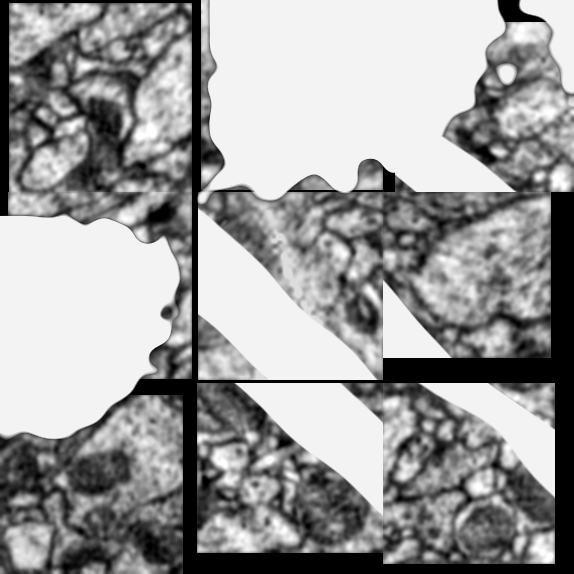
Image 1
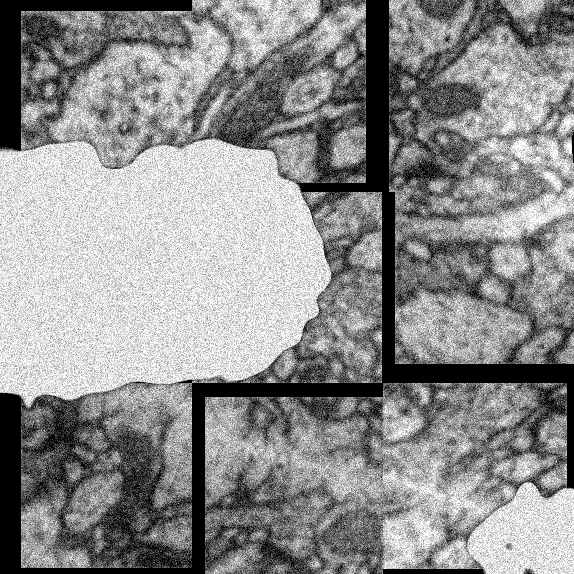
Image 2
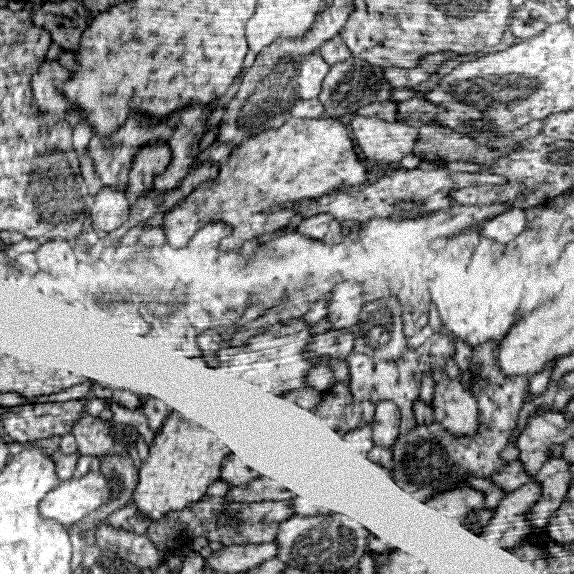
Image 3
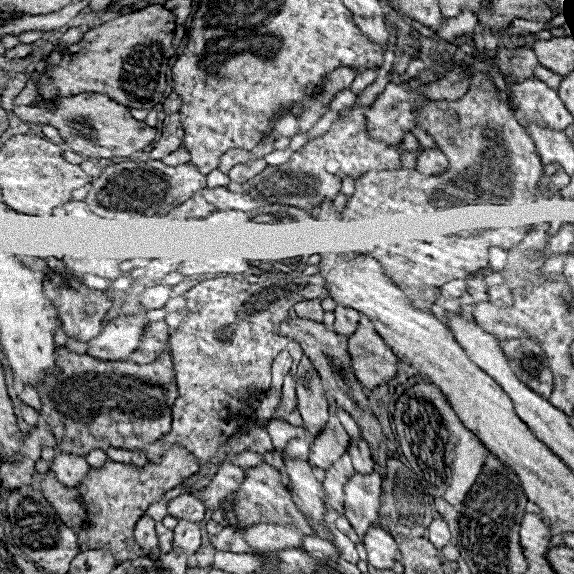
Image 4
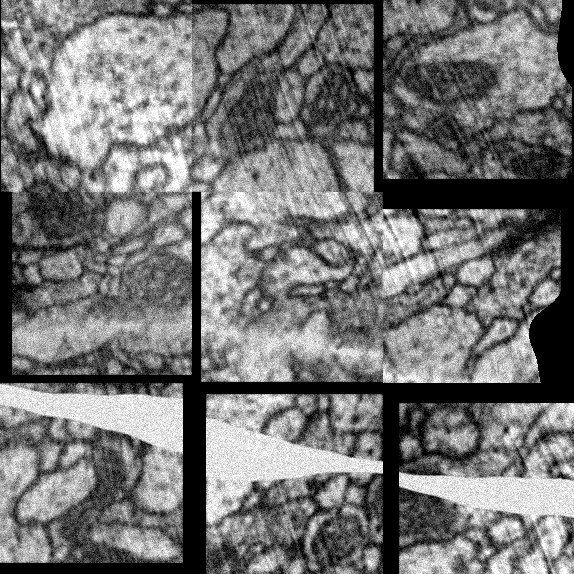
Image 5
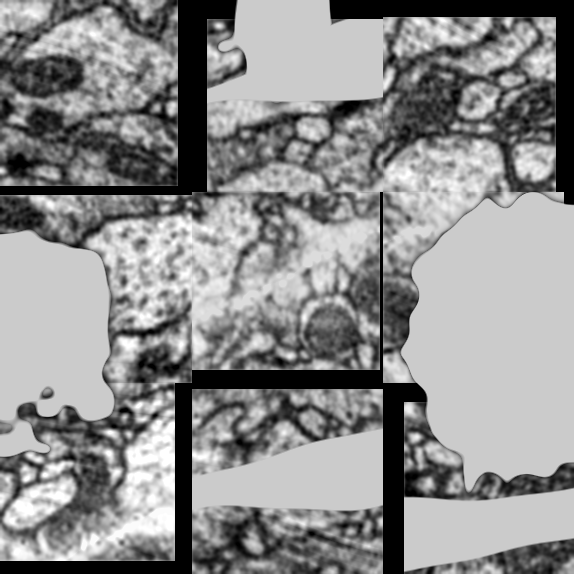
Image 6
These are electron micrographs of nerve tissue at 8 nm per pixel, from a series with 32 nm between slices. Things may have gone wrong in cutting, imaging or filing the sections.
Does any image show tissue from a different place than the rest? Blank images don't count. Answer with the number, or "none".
4

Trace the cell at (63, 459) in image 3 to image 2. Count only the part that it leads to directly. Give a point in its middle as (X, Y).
(74, 471)

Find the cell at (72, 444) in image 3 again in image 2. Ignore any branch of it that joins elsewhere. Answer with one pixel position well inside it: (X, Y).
(84, 454)

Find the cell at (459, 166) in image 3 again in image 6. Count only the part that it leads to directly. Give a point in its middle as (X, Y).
(51, 173)

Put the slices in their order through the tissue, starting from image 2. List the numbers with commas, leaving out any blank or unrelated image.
2, 1, 6, 5, 3

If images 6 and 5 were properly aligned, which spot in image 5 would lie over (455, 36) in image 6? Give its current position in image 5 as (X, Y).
(267, 34)

